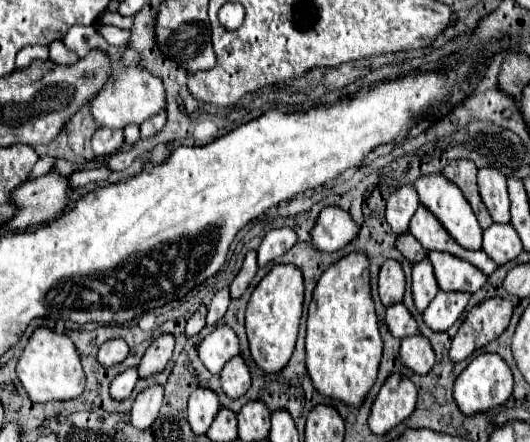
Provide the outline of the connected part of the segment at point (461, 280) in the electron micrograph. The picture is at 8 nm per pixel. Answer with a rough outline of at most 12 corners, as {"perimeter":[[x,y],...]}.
{"perimeter":[[429,253],[441,291],[479,291],[487,275],[455,255]]}

